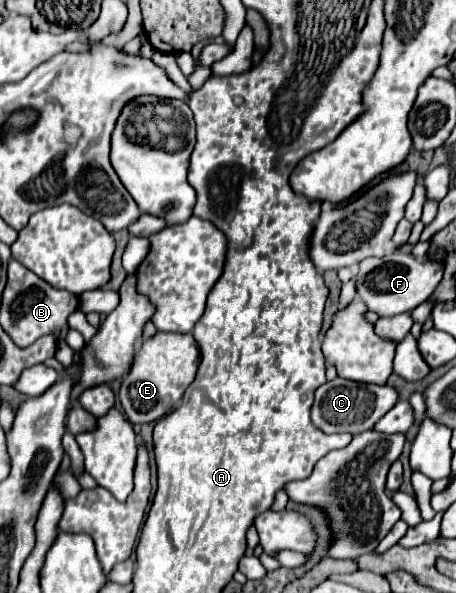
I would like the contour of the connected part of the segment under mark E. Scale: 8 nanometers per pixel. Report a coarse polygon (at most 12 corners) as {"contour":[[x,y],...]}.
{"contour":[[157,332],[119,400],[131,424],[165,416],[193,382],[193,334]]}

